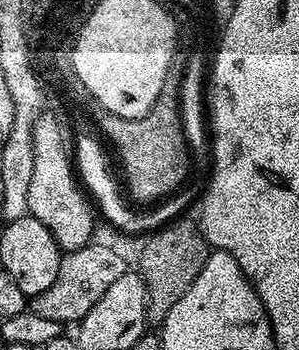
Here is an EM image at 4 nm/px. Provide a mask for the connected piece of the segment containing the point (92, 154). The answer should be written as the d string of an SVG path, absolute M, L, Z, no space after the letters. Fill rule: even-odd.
M91 117L89 119L79 119L76 121L74 127L71 127L71 131L73 134L73 160L78 178L84 190L94 201L100 216L102 213L115 228L125 233L143 233L142 235L145 235L155 230L160 230L171 223L176 217L182 216L179 214L187 210L192 204L193 206L196 204L201 191L200 186L188 184L182 190L174 192L169 200L154 206L152 209L133 208L132 204L126 199L124 192L119 188L119 179L115 171L115 176L113 175L111 169L113 163L111 159L109 161L105 153L106 148L98 137L96 120Z

